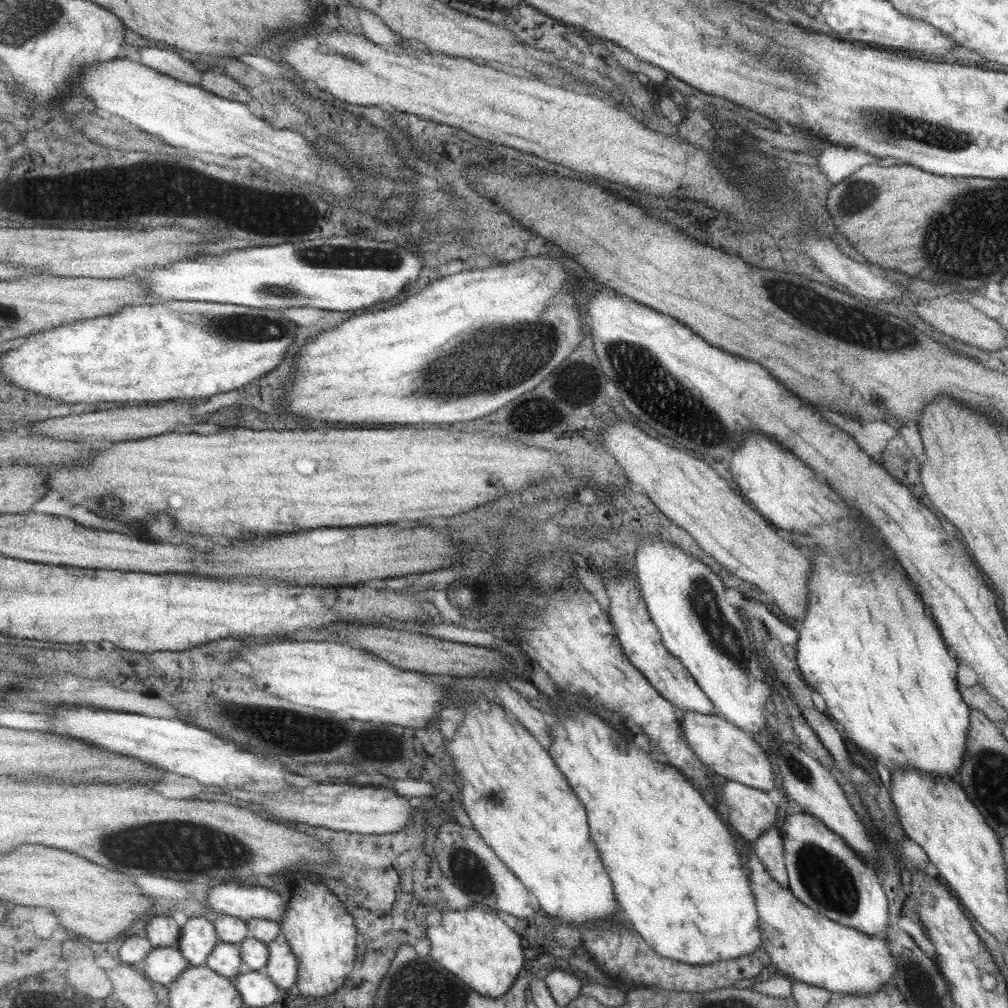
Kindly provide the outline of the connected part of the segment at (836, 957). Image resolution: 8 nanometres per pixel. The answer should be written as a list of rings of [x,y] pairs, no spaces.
[[[754,851],[749,854],[746,873],[755,899],[762,936],[761,947],[781,974],[792,981],[841,995],[865,997],[891,984],[896,962],[883,937],[867,936],[855,928],[837,924],[805,906],[788,888],[777,884],[766,873]]]

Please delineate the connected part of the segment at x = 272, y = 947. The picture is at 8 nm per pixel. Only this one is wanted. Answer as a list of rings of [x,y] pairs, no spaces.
[[[281,933],[277,940],[268,943],[270,957],[267,974],[275,981],[277,986],[283,990],[291,990],[300,979],[300,960],[289,942],[288,936]]]

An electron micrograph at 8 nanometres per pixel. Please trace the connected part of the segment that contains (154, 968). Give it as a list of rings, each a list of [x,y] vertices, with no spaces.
[[[154,948],[144,960],[144,976],[155,984],[172,984],[192,965],[180,948]]]

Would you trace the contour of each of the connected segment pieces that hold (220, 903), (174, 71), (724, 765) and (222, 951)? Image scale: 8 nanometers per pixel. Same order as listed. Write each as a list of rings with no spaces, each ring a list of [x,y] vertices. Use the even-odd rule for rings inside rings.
[[[229,882],[211,888],[209,894],[207,904],[218,916],[231,915],[246,921],[259,918],[279,923],[288,912],[289,902],[261,884]]]
[[[145,46],[140,48],[140,63],[157,69],[166,75],[177,77],[177,80],[191,84],[200,84],[203,72],[197,70],[191,62],[183,60],[179,54],[173,50],[162,48],[151,48]]]
[[[686,710],[680,720],[682,737],[695,753],[695,756],[715,774],[734,780],[749,788],[769,792],[775,788],[775,778],[771,764],[765,755],[762,741],[733,726],[719,715],[699,714]]]
[[[221,941],[208,958],[208,964],[215,972],[234,979],[246,970],[240,943]]]

